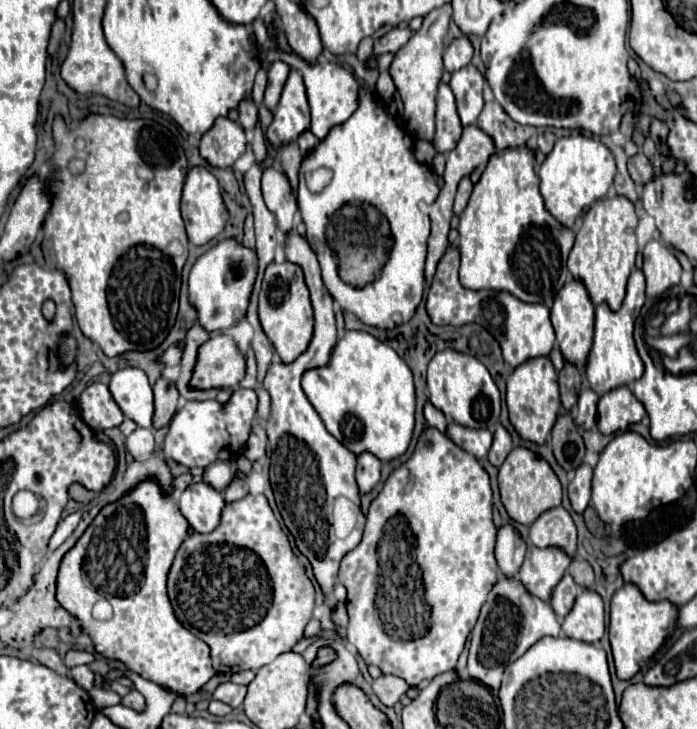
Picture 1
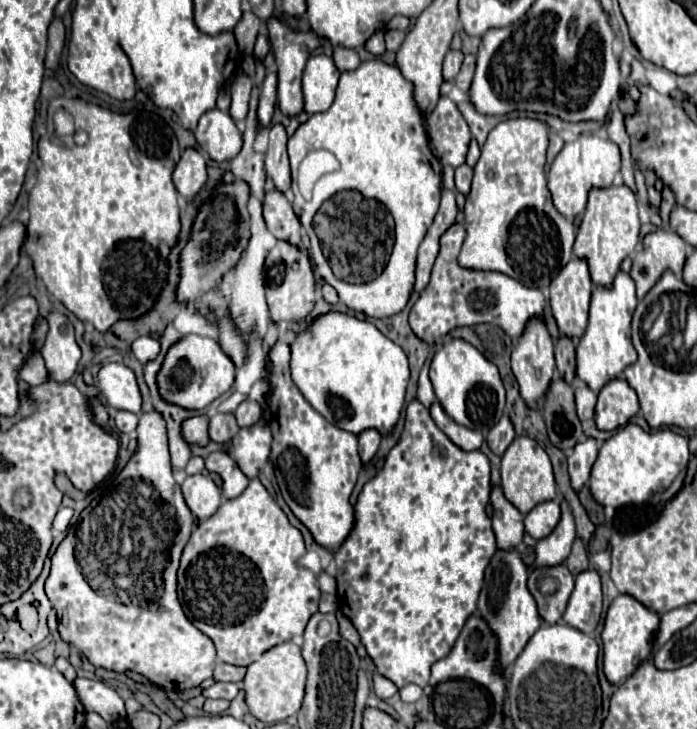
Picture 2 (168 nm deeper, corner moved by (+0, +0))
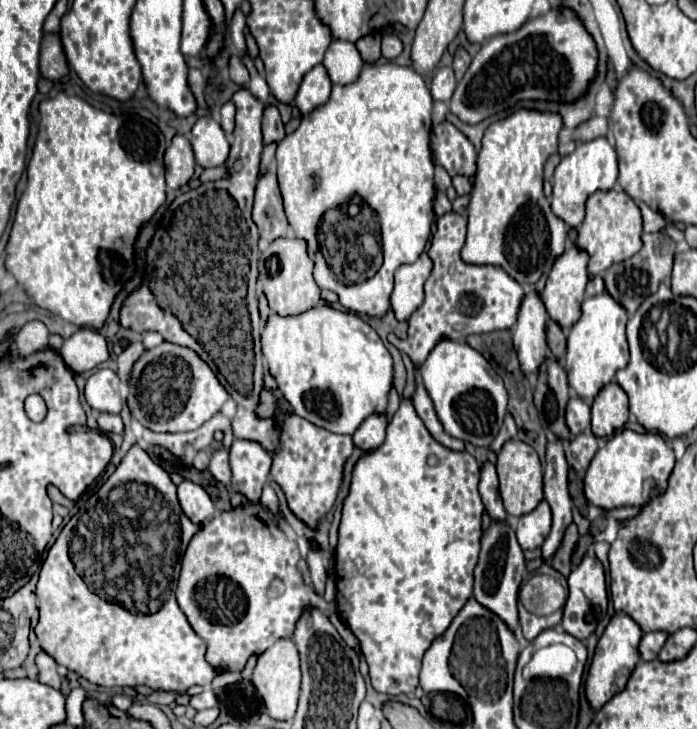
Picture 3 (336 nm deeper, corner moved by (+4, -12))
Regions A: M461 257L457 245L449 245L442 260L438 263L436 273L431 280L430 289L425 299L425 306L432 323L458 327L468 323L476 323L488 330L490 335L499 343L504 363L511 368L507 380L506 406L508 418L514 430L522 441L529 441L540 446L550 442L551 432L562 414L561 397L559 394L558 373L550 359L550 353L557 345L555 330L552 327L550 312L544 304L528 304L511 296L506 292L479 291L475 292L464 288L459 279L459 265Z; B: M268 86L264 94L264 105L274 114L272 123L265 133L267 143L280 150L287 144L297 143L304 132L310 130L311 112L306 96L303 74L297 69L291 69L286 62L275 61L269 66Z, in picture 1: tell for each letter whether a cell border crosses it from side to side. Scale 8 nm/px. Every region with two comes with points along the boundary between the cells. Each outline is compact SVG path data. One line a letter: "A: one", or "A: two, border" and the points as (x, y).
A: two, border (547, 358), (529, 359), (511, 371)
B: two, border (291, 69), (285, 80), (274, 112)

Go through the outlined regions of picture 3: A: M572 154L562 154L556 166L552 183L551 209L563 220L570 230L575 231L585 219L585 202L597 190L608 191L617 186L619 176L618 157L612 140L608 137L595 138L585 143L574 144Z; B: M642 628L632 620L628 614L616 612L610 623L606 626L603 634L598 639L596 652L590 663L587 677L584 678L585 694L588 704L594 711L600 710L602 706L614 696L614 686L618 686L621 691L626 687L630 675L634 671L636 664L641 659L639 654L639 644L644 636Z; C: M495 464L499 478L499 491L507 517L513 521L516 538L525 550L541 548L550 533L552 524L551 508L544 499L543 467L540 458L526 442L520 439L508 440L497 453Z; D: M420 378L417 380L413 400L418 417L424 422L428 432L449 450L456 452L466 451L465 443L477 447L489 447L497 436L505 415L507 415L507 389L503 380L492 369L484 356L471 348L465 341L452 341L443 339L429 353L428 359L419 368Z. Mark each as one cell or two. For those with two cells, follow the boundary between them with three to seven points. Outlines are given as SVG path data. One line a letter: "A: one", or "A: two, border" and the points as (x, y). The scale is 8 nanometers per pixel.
A: one
B: one
C: two, border (544, 500), (528, 511), (513, 521)
D: two, border (420, 378), (443, 429), (449, 435), (453, 435), (465, 442)

